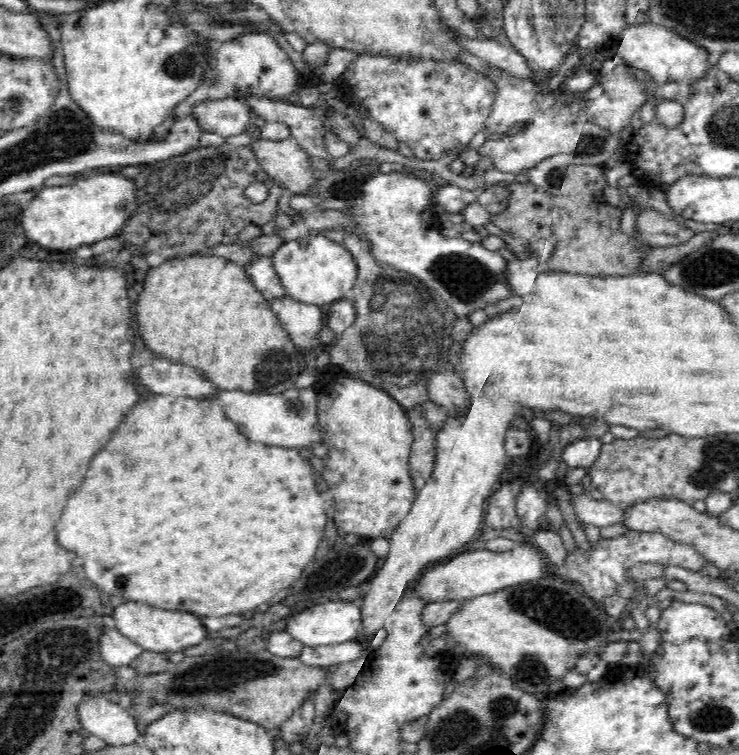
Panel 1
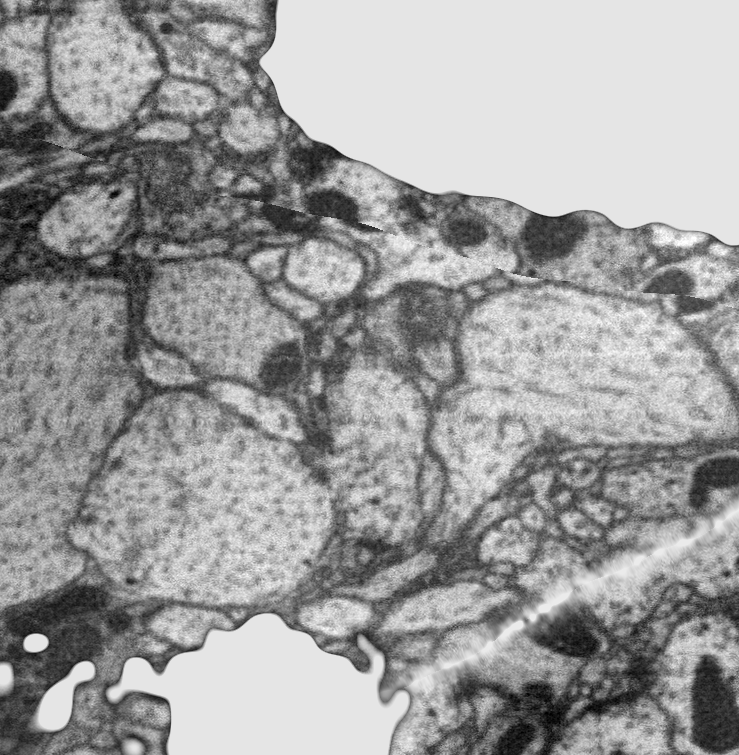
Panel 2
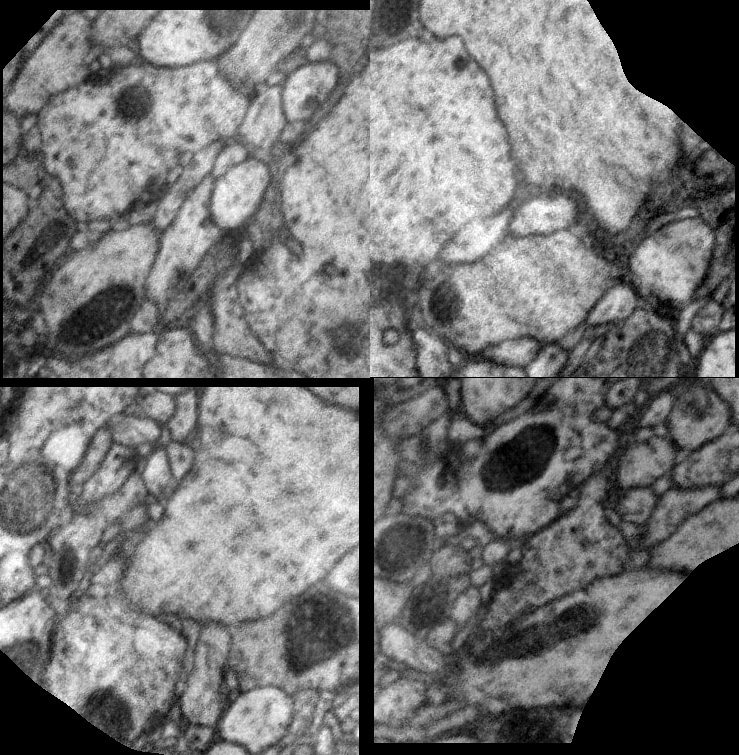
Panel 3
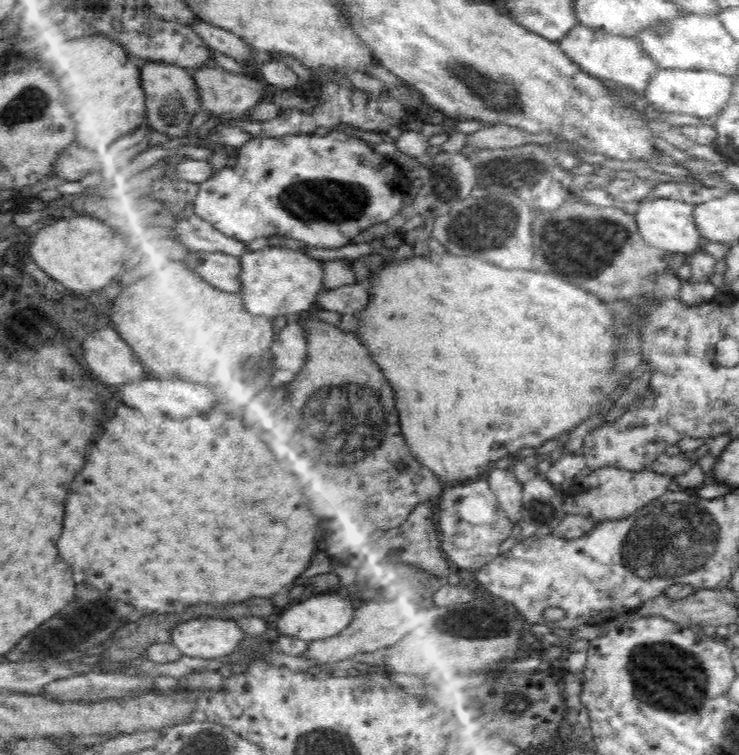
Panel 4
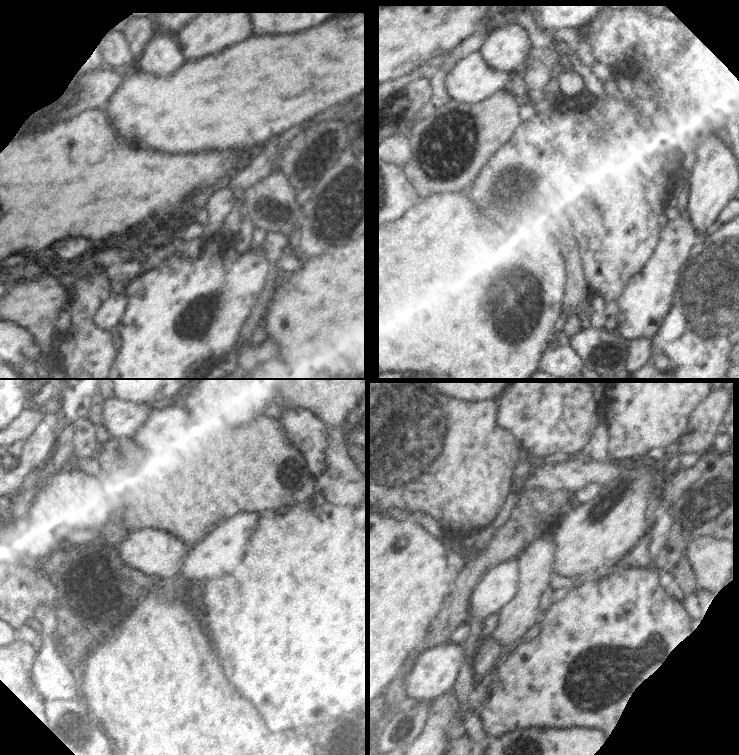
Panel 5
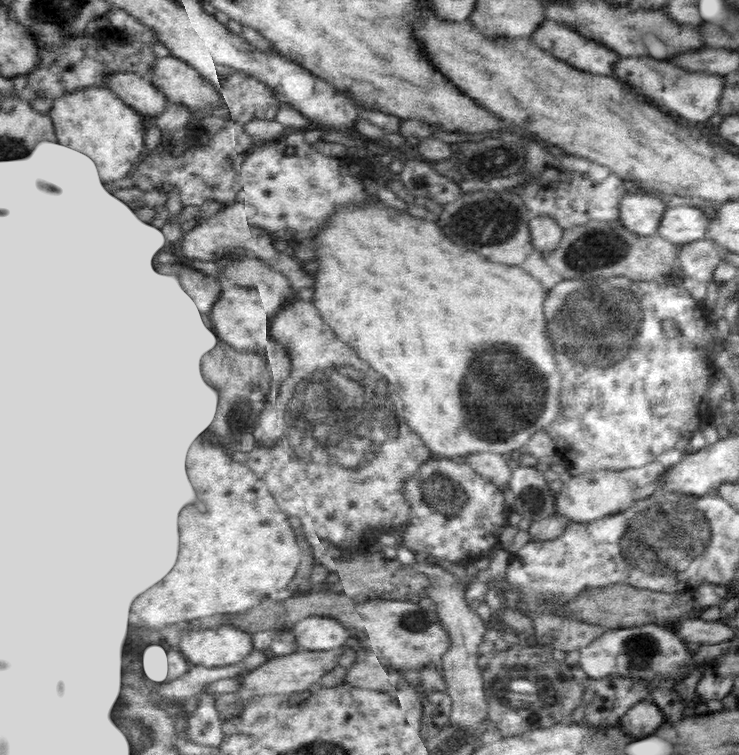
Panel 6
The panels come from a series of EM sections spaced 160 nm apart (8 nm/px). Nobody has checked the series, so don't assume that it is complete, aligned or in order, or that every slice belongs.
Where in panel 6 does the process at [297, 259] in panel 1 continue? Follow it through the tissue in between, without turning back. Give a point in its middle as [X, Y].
[255, 319]

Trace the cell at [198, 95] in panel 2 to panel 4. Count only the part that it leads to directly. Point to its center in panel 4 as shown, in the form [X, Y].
[173, 98]

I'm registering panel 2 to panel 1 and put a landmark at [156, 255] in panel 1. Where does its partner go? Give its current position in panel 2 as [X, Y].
[173, 245]

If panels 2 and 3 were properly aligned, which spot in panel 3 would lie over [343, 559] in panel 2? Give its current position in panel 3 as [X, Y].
[268, 241]

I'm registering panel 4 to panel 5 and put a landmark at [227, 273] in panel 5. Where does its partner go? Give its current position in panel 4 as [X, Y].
[361, 193]

